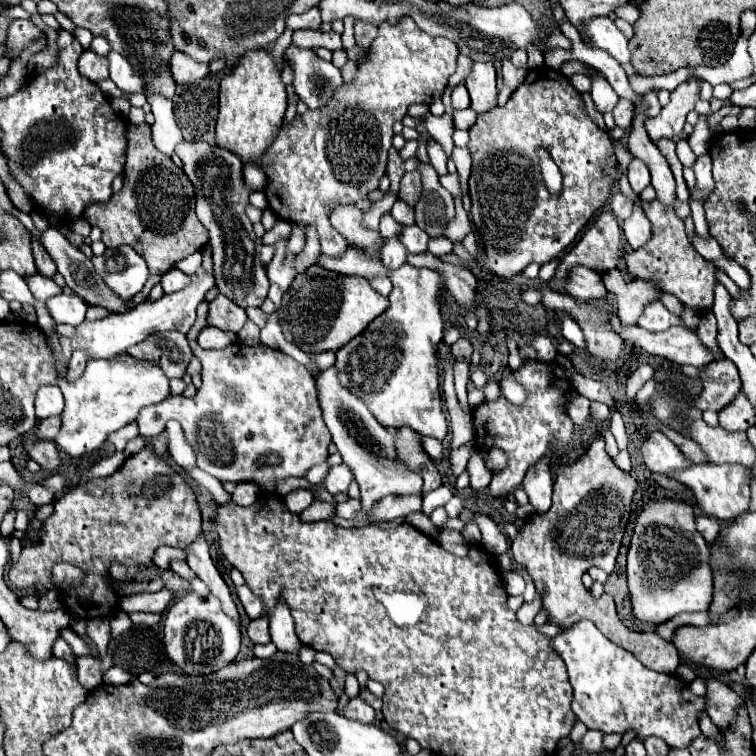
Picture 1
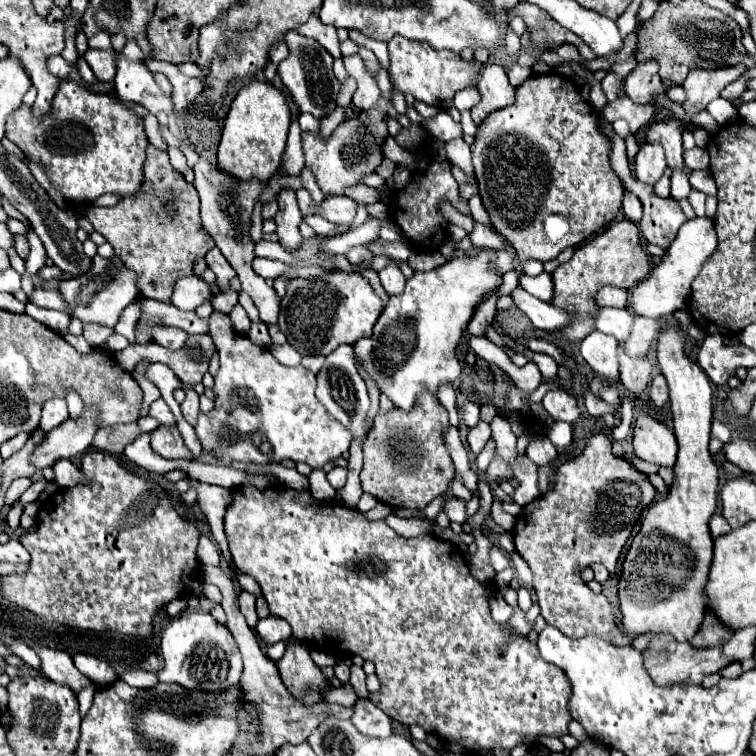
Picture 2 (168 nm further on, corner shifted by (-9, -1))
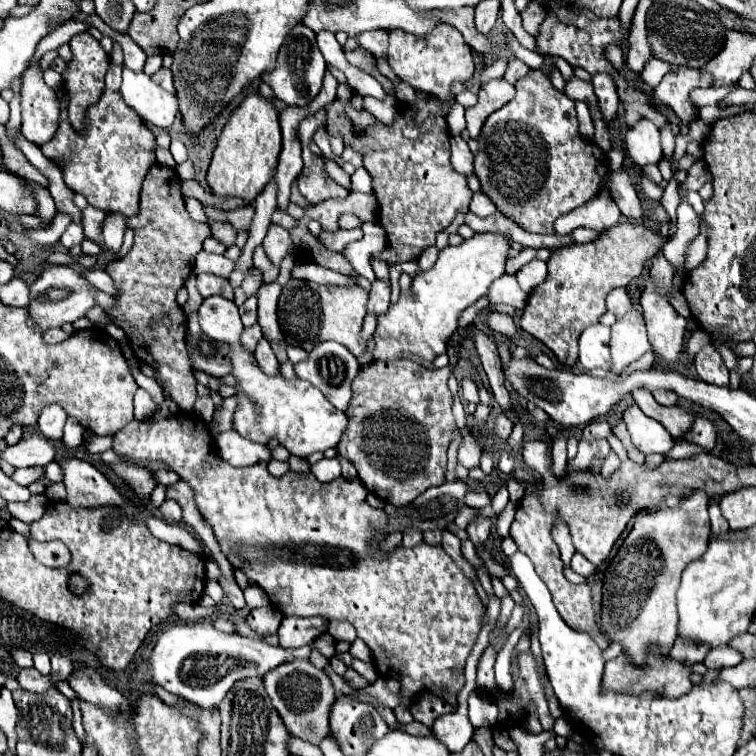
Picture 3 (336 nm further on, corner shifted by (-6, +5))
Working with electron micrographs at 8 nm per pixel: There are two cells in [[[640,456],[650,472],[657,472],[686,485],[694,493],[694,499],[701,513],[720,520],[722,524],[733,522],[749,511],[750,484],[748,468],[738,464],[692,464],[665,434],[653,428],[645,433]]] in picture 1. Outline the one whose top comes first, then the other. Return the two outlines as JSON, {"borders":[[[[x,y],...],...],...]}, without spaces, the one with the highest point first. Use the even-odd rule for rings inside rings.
{"borders":[[[[653,428],[651,433],[649,431],[645,433],[640,456],[647,470],[664,476],[668,476],[671,470],[687,469],[692,464],[692,461],[677,448],[677,445],[656,428]]],[[[691,464],[687,469],[671,470],[668,477],[686,485],[694,493],[701,513],[720,520],[722,524],[733,522],[749,511],[750,484],[748,468],[738,464]]]]}

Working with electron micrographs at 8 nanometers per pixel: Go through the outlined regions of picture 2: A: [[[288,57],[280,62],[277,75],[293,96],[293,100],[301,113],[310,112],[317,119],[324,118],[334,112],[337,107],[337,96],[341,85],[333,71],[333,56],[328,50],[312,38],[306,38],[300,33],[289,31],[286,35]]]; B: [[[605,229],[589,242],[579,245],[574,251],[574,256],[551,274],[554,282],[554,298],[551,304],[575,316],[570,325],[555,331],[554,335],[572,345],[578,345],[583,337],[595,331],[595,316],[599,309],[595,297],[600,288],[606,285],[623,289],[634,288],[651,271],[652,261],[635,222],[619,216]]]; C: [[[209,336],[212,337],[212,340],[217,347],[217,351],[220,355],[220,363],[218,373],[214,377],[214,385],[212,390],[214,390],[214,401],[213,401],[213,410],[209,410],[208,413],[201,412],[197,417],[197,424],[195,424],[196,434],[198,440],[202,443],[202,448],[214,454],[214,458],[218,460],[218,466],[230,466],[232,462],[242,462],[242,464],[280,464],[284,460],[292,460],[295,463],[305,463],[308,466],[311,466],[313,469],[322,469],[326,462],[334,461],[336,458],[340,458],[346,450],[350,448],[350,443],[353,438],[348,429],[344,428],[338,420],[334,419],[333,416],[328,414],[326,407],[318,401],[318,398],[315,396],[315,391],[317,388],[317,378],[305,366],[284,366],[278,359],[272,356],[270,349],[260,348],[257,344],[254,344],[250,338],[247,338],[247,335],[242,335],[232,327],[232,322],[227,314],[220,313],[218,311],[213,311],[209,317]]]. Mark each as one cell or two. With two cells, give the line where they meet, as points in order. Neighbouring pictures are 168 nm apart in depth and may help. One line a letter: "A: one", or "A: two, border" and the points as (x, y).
A: one
B: one
C: one

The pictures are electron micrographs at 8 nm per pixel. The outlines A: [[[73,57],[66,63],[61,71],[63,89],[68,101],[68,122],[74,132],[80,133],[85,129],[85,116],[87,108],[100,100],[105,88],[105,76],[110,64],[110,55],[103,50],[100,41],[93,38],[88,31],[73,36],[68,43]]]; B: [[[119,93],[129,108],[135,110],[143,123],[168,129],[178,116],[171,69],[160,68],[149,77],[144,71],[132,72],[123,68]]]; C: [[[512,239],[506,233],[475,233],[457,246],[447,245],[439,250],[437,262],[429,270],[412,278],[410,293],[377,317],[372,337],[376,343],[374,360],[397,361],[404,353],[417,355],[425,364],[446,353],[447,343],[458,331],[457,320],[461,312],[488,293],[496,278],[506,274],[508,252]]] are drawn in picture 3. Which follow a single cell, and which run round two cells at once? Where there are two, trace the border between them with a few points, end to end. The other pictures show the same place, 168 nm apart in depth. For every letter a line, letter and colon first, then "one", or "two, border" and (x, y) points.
A: one
B: two, border (150, 79), (162, 88), (173, 94)
C: one

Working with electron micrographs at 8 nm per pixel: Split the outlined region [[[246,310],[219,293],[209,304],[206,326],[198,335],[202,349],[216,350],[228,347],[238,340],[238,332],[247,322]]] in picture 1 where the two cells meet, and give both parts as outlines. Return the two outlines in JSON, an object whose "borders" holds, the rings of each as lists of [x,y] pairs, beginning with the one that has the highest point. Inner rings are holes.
{"borders":[[[[219,293],[209,304],[206,326],[238,334],[247,322],[246,310]]],[[[204,326],[198,335],[198,343],[202,349],[216,350],[228,347],[230,343],[238,340],[236,333],[222,331],[215,327]]]]}

